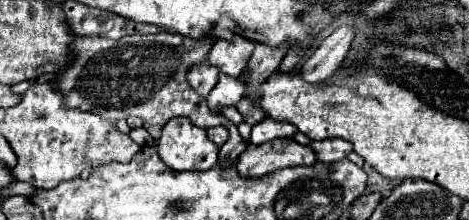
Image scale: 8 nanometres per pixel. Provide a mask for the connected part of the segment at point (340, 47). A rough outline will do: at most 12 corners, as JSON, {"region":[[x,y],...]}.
{"region":[[337,28],[301,66],[303,80],[331,78],[351,48],[353,32]]}

